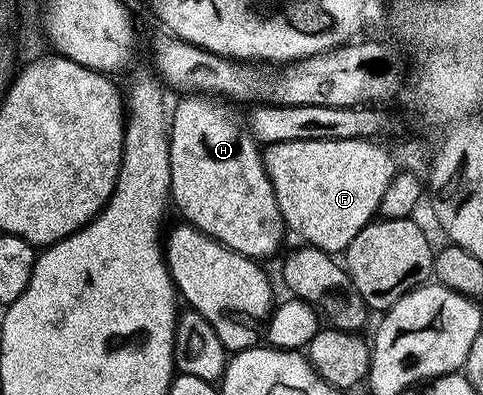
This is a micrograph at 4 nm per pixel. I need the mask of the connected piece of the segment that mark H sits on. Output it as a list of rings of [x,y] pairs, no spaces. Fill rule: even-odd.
[[[185,95],[176,102],[173,123],[169,127],[171,151],[172,204],[190,225],[214,237],[219,243],[242,253],[244,257],[269,257],[281,245],[287,226],[275,197],[265,159],[246,122],[228,100],[212,95]]]

